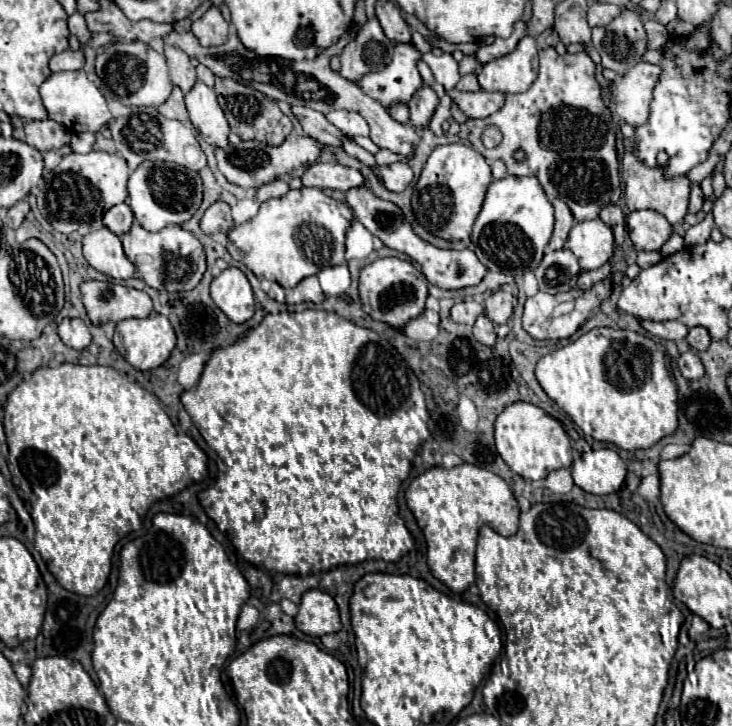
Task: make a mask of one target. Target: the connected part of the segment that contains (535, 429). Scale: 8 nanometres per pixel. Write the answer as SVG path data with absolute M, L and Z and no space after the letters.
M515 402L507 406L495 420L495 444L497 452L505 460L505 464L525 480L541 480L551 470L569 468L573 462L573 448L569 444L569 436L563 430L563 426L549 428L549 420L543 412L533 412L523 420L523 410L541 410L535 404L529 402Z

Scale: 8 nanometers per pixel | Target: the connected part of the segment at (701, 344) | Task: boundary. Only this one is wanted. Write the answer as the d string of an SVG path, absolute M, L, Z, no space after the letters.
M697 326L697 328L691 328L691 330L689 330L687 342L689 342L689 346L691 346L693 350L699 350L699 352L701 352L701 350L707 350L707 348L709 348L711 336L709 336L707 328Z

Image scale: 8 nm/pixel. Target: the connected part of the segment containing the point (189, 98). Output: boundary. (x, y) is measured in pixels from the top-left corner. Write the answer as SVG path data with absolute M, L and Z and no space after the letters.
M197 82L189 94L185 94L191 124L205 142L215 148L229 144L229 122L217 102L217 96L203 82Z

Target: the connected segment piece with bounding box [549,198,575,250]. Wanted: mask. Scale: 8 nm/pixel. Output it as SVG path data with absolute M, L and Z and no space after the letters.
M559 198L553 200L553 208L555 208L555 232L551 236L551 242L549 246L553 250L559 250L565 246L565 240L567 240L567 234L571 230L571 226L575 224L575 218L569 210L569 206L565 202L561 202Z

